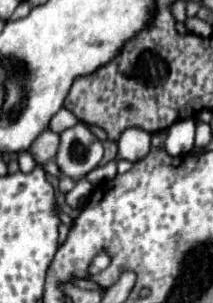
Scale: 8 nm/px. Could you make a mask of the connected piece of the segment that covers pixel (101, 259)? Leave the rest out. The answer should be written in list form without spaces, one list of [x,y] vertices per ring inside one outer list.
[[[100,251],[100,253],[94,255],[92,263],[88,265],[88,275],[94,277],[94,275],[98,275],[100,271],[104,271],[108,265],[110,265],[110,255],[108,255],[108,251]]]

